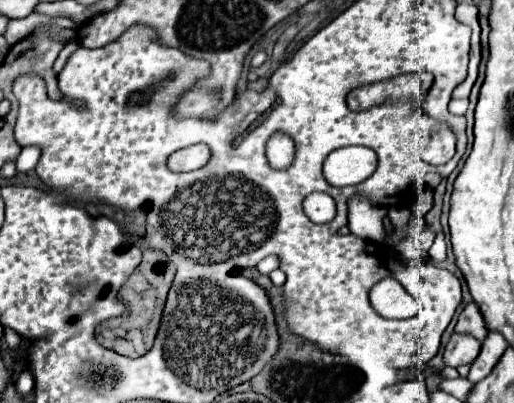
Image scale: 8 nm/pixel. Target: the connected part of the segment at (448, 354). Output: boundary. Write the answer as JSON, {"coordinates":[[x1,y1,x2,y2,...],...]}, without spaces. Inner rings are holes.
{"coordinates":[[453,334,443,352,443,362,445,366,451,366,451,368,459,368,461,364,473,364,479,350,481,350,481,344,475,338]]}

